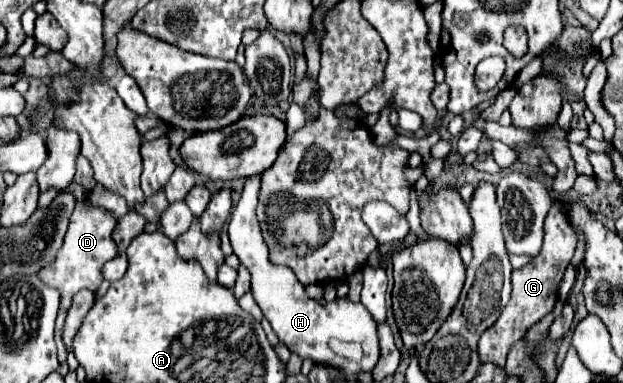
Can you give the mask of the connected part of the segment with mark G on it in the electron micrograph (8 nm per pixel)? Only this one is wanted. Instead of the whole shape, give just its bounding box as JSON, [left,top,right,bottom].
[479,200,577,366]

